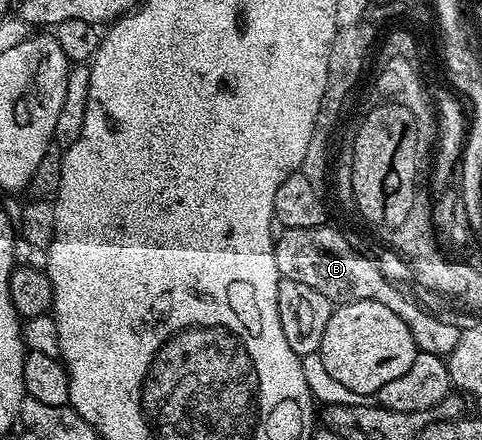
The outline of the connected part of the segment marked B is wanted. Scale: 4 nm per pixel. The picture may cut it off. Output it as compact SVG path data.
M330 224L316 228L283 229L277 235L274 244L276 268L279 275L288 280L300 280L300 284L308 284L316 288L316 292L324 292L328 300L335 304L372 300L384 304L384 308L392 308L414 337L419 351L423 354L441 354L449 356L460 344L463 327L454 322L445 322L426 310L421 310L410 298L405 298L392 283L386 279L386 274L370 258L365 258L344 235L333 230Z

